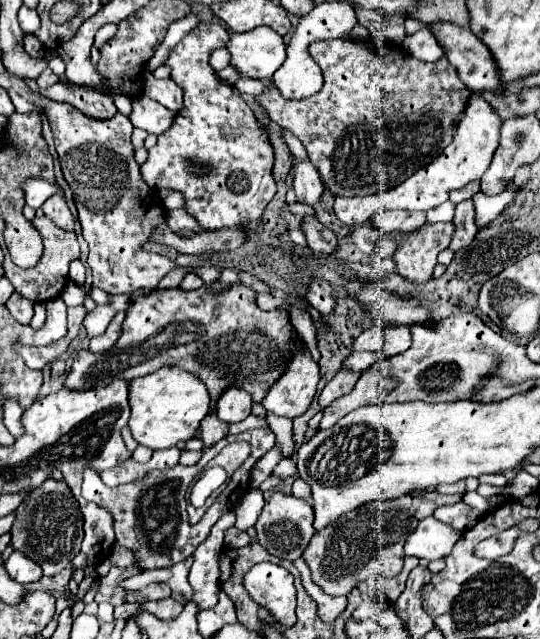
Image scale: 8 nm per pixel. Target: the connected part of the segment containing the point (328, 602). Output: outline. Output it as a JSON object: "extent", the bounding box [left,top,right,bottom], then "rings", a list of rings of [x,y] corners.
{"extent":[294,558,346,622],"rings":[[[300,558],[294,562],[294,566],[298,568],[300,576],[302,576],[302,586],[306,588],[306,592],[312,596],[312,600],[318,604],[318,616],[322,622],[334,622],[338,618],[338,614],[346,608],[346,596],[328,596],[324,594],[310,578],[310,570],[306,566],[306,562]]]}

